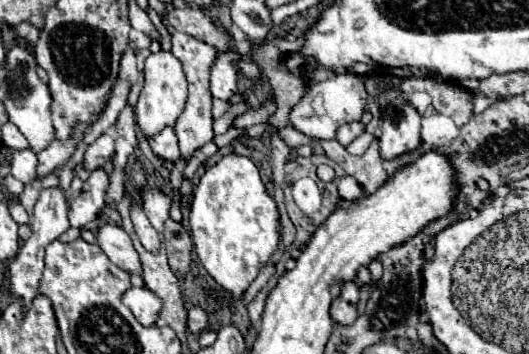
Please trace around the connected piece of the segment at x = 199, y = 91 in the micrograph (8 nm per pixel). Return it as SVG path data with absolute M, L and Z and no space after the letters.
M163 18L163 24L167 26L169 34L171 34L171 42L173 42L173 50L171 54L183 64L183 72L189 84L189 94L187 94L187 102L185 102L185 110L179 116L177 124L175 124L175 134L179 138L179 150L181 150L181 158L185 162L189 162L189 158L193 156L193 152L197 148L201 148L203 144L213 140L213 118L211 118L211 90L209 90L209 68L217 56L215 48L209 48L209 44L201 44L201 40L193 40L193 36L185 36L173 28L169 28L169 22Z

